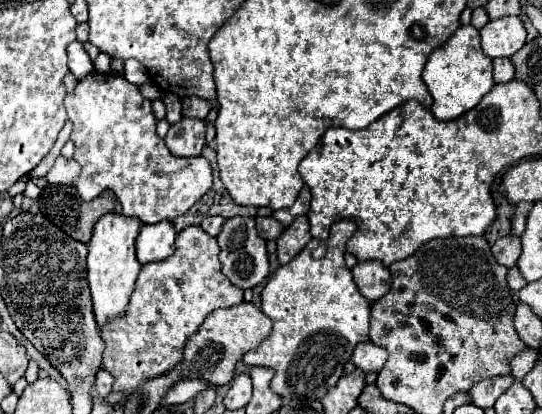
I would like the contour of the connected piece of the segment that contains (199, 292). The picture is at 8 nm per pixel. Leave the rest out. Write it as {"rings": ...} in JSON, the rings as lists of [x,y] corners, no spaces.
{"rings":[[[192,226],[178,234],[176,252],[170,258],[142,266],[126,316],[112,320],[102,330],[102,340],[106,342],[102,368],[116,378],[114,392],[130,396],[140,380],[150,380],[174,368],[180,362],[186,340],[212,310],[242,302],[242,290],[232,286],[222,274],[218,252],[216,238]]]}

